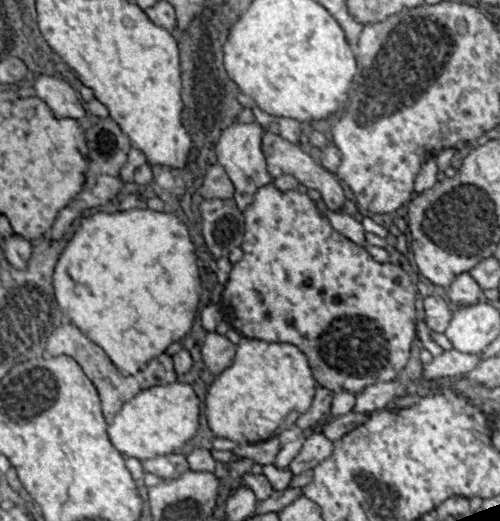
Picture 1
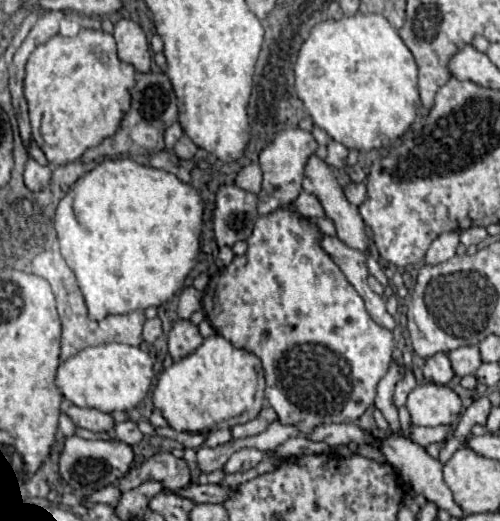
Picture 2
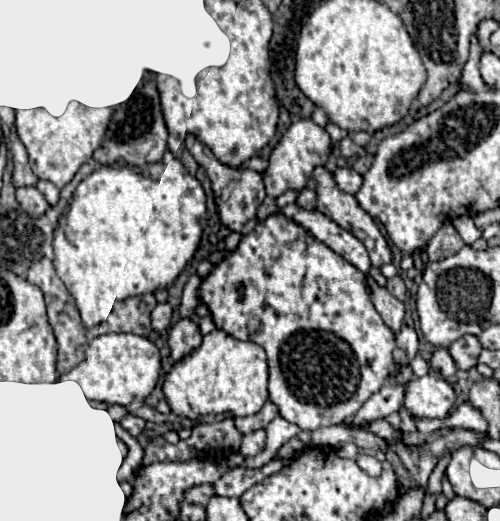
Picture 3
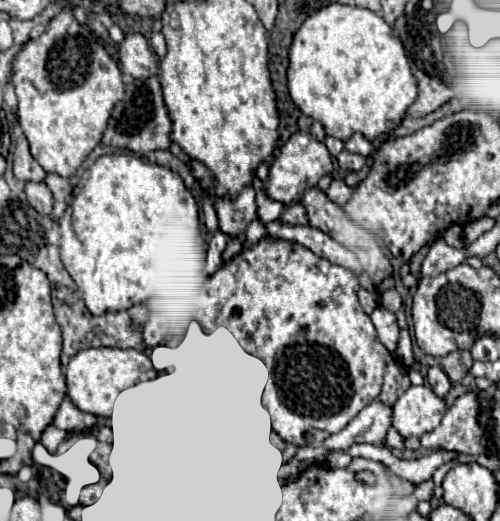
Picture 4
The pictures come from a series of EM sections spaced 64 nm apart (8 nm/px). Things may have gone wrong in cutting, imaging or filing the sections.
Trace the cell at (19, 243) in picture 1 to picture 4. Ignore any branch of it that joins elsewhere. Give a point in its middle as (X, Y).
(41, 198)

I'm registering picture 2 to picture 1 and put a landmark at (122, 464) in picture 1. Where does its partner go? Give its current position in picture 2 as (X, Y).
(57, 404)

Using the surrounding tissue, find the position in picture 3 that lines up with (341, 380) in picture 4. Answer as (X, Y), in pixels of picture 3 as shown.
(346, 368)

